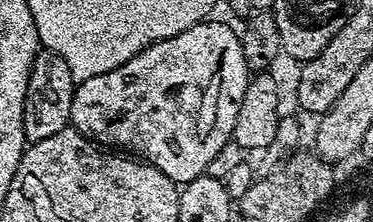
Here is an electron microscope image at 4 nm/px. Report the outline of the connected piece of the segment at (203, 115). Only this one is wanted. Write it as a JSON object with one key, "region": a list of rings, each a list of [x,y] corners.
{"region":[[[213,20],[200,21],[179,35],[156,41],[117,69],[80,82],[71,99],[72,128],[102,147],[116,147],[148,161],[178,183],[202,176],[219,147],[226,145],[233,136],[235,115],[239,115],[239,103],[243,103],[251,76],[243,59],[238,30]]]}

